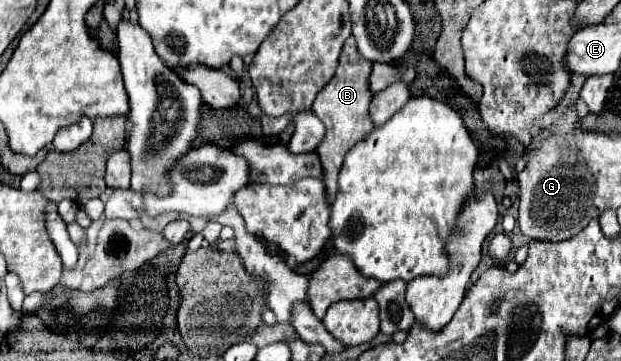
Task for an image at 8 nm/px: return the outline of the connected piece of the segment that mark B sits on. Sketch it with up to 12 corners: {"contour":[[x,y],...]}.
{"contour":[[348,37],[312,111],[330,203],[346,151],[374,129],[372,61]]}

